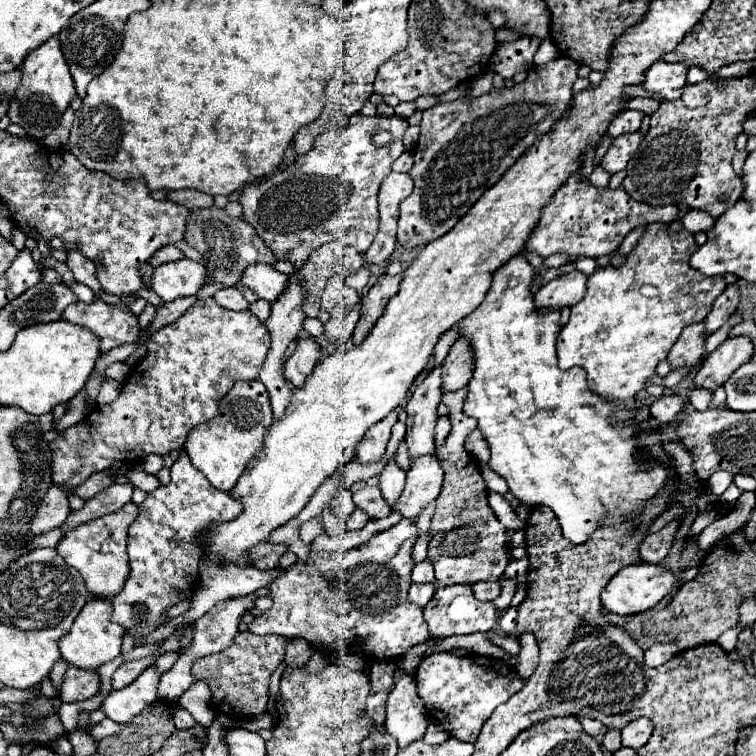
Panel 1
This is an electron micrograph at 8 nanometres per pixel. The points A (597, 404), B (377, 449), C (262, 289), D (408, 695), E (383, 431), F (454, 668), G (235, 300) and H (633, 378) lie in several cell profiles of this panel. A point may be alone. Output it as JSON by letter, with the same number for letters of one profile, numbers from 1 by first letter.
{"A":1,"B":2,"C":3,"D":4,"E":2,"F":5,"G":6,"H":7}

